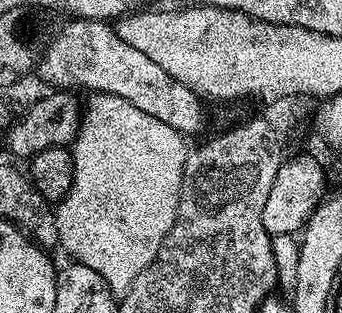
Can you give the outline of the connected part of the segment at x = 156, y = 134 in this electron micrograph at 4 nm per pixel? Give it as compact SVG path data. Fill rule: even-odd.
M94 93L89 98L90 100L85 100L82 123L78 127L78 135L72 144L74 157L72 189L68 189L68 193L63 197L61 203L57 204L54 220L61 250L66 250L73 262L88 265L88 269L96 269L96 273L100 273L100 277L104 277L104 281L108 281L108 285L113 291L124 293L130 288L132 281L136 281L136 277L140 277L140 273L144 273L144 269L148 269L148 265L152 265L156 253L160 253L160 245L164 241L164 237L168 237L168 233L176 221L176 209L180 205L182 174L188 154L187 140L176 129L172 129L172 125L164 125L164 121L156 121L156 117L148 117L148 113L144 113L144 109L136 109L136 105L132 105L120 97Z

